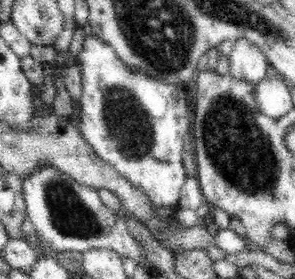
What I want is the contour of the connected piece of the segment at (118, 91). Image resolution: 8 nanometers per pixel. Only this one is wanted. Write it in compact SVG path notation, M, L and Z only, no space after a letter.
M94 34L85 37L77 61L82 74L79 128L85 141L118 175L144 191L154 205L158 208L169 206L175 210L179 204L182 185L188 176L183 165L183 146L192 120L188 116L184 92L178 86L170 86L152 79L142 71L128 68L119 60L114 49Z

